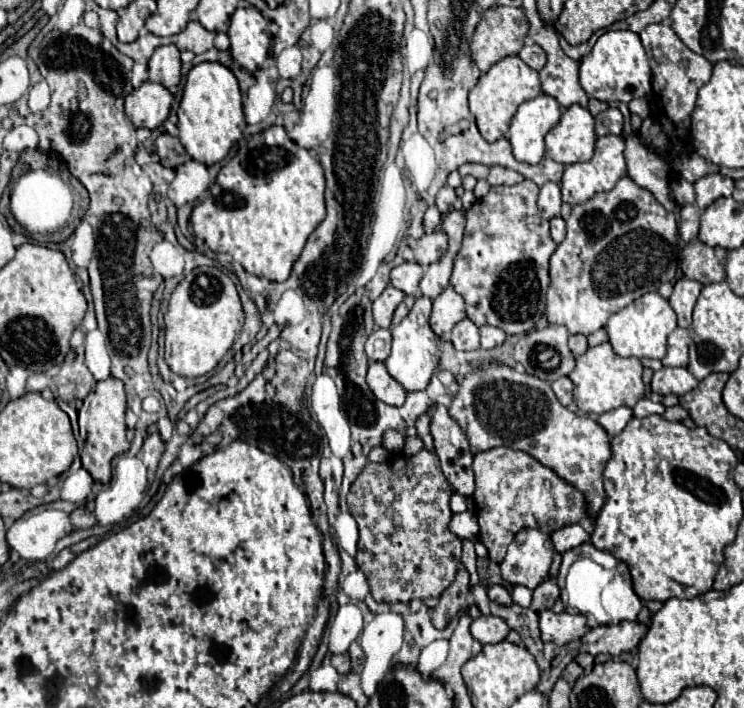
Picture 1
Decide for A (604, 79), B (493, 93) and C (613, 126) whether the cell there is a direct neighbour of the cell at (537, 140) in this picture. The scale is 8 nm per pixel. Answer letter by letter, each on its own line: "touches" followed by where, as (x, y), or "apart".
A: apart
B: touches (517, 109)
C: apart

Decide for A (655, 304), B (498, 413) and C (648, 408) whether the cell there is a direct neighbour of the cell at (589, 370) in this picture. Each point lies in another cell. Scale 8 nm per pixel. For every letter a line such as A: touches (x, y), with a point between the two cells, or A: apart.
A: touches (621, 355)
B: touches (581, 413)
C: touches (637, 401)

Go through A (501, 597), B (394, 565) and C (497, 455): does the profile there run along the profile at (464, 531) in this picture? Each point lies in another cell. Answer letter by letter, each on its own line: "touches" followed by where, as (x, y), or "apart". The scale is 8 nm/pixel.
A: apart
B: touches (450, 529)
C: touches (477, 524)

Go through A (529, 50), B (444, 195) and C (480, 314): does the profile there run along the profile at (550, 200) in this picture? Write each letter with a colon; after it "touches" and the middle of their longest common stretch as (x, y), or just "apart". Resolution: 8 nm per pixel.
A: apart
B: apart
C: touches (538, 206)

